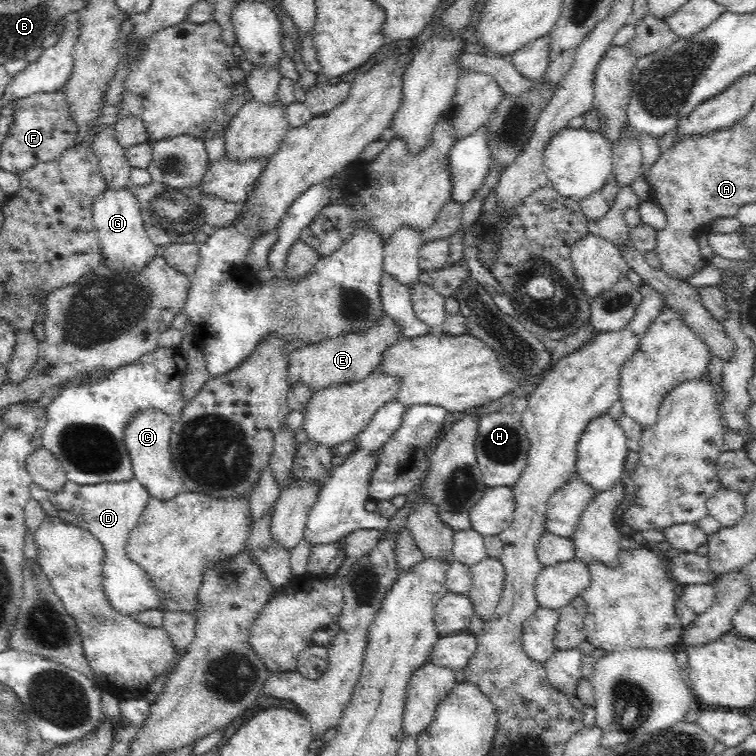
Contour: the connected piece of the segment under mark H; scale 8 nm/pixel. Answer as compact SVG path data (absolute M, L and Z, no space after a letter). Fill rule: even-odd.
M501 410L479 418L476 430L475 456L487 487L516 484L527 464L531 441L521 421L521 415Z

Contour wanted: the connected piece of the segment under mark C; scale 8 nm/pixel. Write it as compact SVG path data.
M160 408L138 409L124 426L125 448L128 450L133 478L147 489L151 498L172 500L186 488L179 477L171 458L169 446L174 420Z

